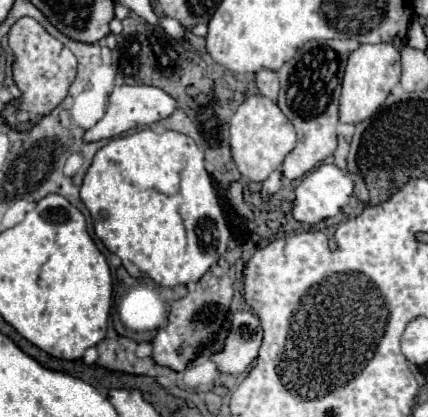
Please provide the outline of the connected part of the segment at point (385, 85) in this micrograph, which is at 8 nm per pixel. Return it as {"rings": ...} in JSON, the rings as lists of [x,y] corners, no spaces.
{"rings":[[[360,44],[348,58],[342,78],[340,120],[358,124],[370,118],[386,100],[390,90],[400,82],[400,52],[392,44]]]}

